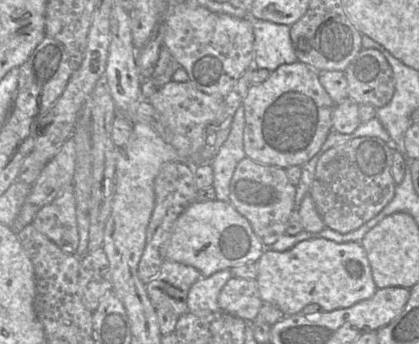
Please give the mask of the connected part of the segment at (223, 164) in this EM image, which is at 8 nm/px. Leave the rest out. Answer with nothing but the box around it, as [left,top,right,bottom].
[210,105,246,201]

